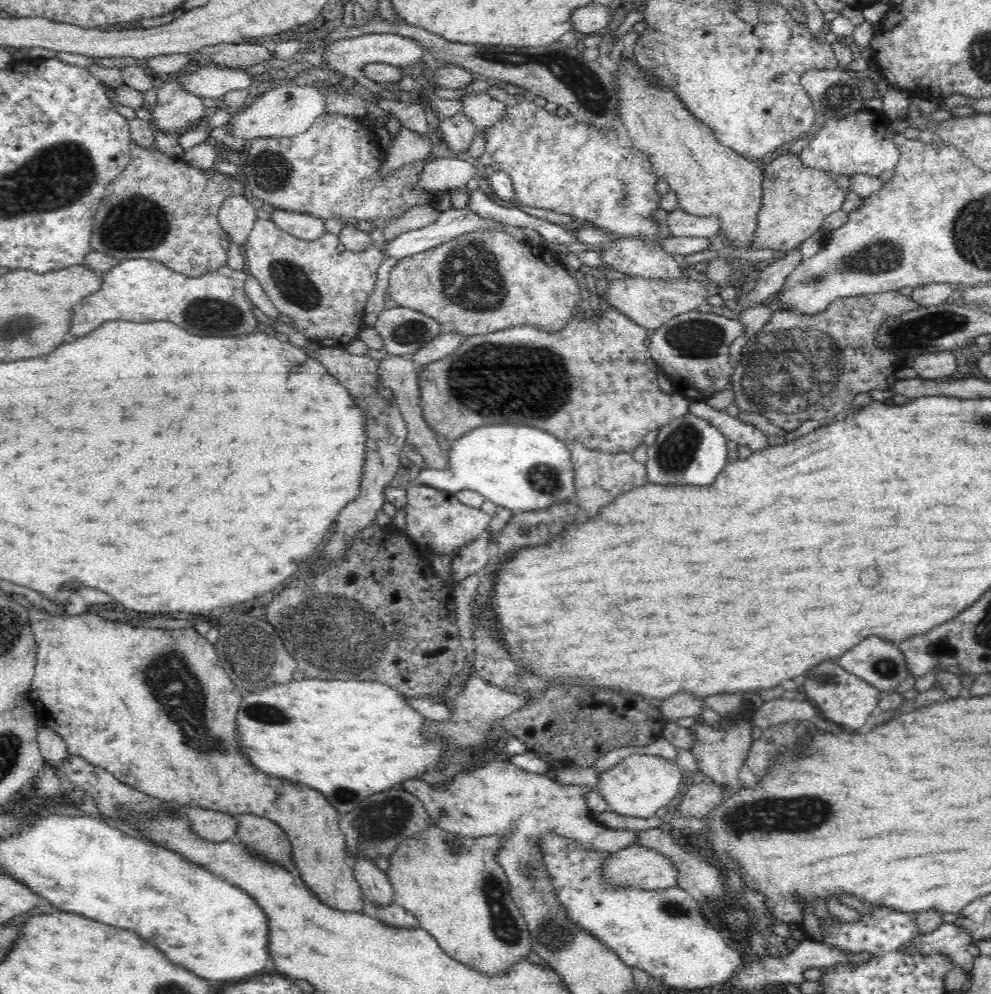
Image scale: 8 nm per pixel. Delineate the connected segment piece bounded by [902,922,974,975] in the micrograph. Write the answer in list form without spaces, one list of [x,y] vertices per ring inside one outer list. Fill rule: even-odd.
[[[945,922],[938,927],[938,930],[934,930],[930,934],[925,934],[923,936],[918,936],[918,938],[914,938],[912,942],[908,942],[906,948],[904,948],[904,953],[940,953],[942,955],[946,955],[946,957],[952,959],[954,961],[954,966],[958,966],[962,968],[962,971],[969,974],[966,970],[971,970],[973,967],[974,957],[968,951],[968,944],[972,942],[972,935],[964,929],[964,927],[958,927],[956,923],[948,923]]]

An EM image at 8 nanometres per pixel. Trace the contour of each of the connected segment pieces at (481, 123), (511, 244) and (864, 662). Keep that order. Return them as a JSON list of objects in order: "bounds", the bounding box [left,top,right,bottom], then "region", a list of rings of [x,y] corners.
[{"bounds":[460,92,507,131],"region":[[[485,92],[468,93],[460,99],[462,112],[466,113],[478,131],[490,128],[490,124],[498,122],[506,113],[507,103],[492,99]]]},{"bounds":[387,230,580,336],"region":[[[480,230],[480,232],[470,232],[464,236],[458,236],[450,242],[444,242],[436,248],[430,248],[424,252],[419,252],[414,256],[407,256],[391,269],[389,287],[387,289],[388,296],[396,302],[400,307],[411,308],[414,311],[420,311],[422,314],[428,315],[440,324],[443,333],[458,332],[464,336],[484,336],[492,332],[500,332],[506,328],[514,328],[521,324],[536,325],[547,332],[560,332],[562,328],[569,323],[572,315],[572,309],[577,306],[579,300],[580,288],[578,282],[574,280],[574,276],[570,276],[567,270],[560,265],[559,252],[556,249],[547,248],[546,246],[532,246],[528,241],[517,241],[509,233],[503,230]]]},{"bounds":[840,636,909,691],"region":[[[876,636],[846,652],[840,658],[840,666],[879,691],[896,689],[909,675],[906,659],[896,642],[890,644]]]}]

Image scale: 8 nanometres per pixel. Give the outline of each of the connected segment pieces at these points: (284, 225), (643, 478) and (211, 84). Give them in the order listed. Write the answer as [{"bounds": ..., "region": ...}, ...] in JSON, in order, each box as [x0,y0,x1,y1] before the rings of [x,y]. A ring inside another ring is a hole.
[{"bounds":[265,205,327,240],"region":[[[266,205],[265,208],[270,212],[271,219],[279,229],[296,238],[316,240],[324,232],[327,232],[326,227],[324,227],[325,220],[317,216],[278,210],[271,205]]]},{"bounds":[568,442,649,520],"region":[[[568,442],[568,449],[570,459],[574,463],[574,485],[576,485],[574,500],[578,503],[580,514],[590,520],[598,516],[600,508],[614,502],[618,496],[649,482],[645,465],[635,460],[631,452],[600,452],[590,450],[579,442]]]},{"bounds":[178,64,253,100],"region":[[[205,64],[193,74],[183,71],[178,75],[180,76],[178,81],[186,91],[202,98],[212,98],[212,100],[222,99],[224,94],[228,94],[232,90],[248,89],[253,82],[252,70],[209,64]]]}]

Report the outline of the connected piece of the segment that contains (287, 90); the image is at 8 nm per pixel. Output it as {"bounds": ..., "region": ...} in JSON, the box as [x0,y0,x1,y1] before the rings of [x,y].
{"bounds":[225,83,326,144],"region":[[[319,83],[303,86],[283,84],[276,88],[267,88],[248,108],[235,110],[225,125],[227,132],[236,138],[243,138],[247,144],[262,137],[282,138],[298,136],[306,132],[316,118],[326,113],[326,95],[322,93]]]}

